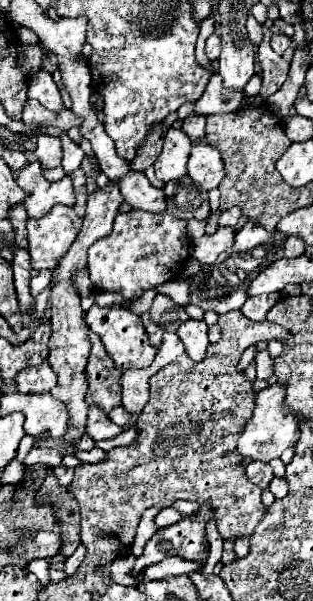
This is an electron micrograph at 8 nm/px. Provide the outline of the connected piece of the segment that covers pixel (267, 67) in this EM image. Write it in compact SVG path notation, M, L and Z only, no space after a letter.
M264 25L262 27L264 37L259 43L259 49L257 49L257 59L259 59L261 75L263 75L263 85L261 85L261 93L259 95L263 99L267 99L275 91L279 91L281 85L285 83L287 73L289 73L289 63L271 49L271 45L269 45L271 30Z

